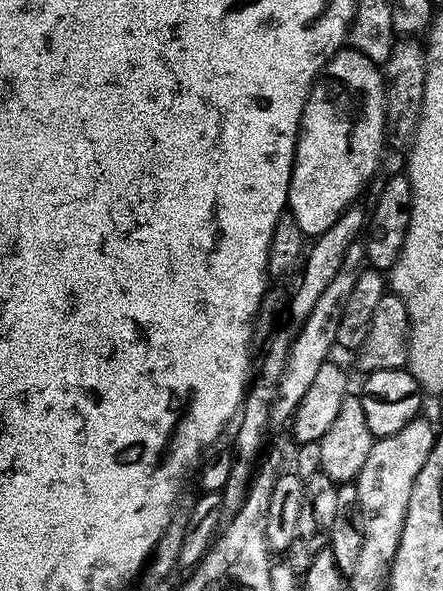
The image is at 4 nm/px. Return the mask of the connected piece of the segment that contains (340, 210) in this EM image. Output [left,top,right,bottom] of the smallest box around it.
[288,50,388,237]

